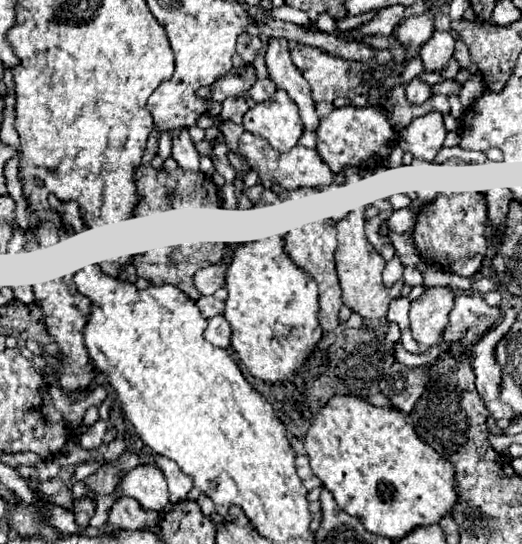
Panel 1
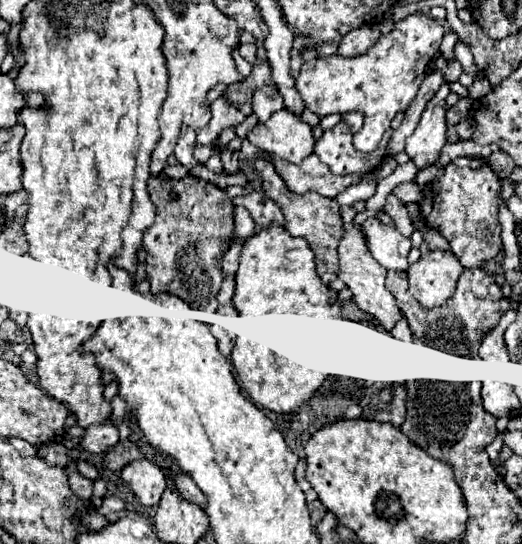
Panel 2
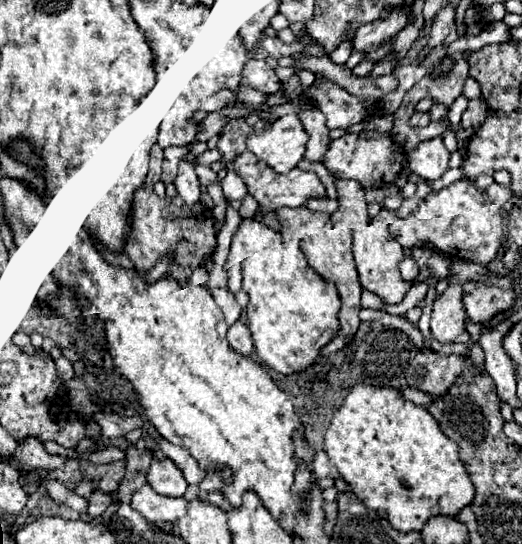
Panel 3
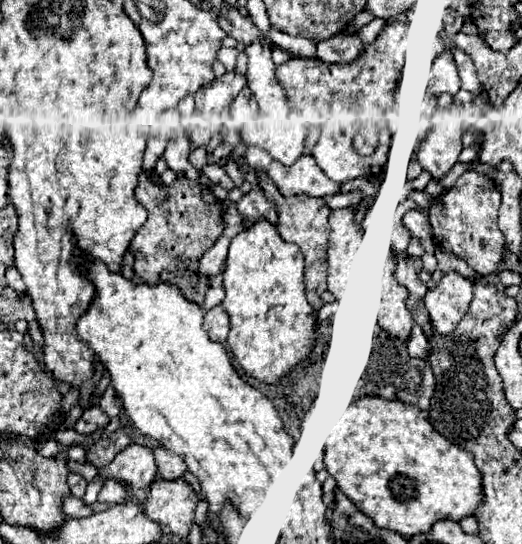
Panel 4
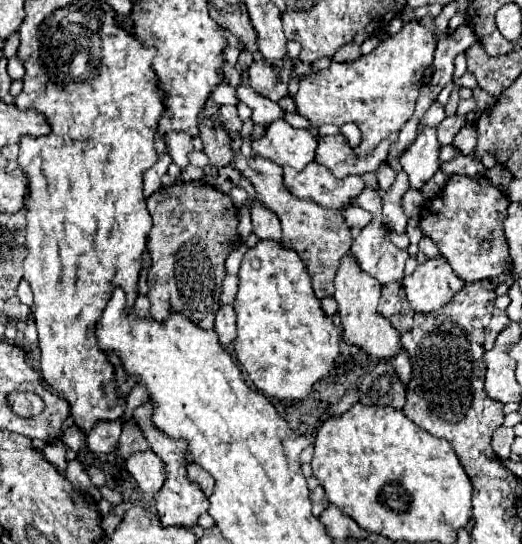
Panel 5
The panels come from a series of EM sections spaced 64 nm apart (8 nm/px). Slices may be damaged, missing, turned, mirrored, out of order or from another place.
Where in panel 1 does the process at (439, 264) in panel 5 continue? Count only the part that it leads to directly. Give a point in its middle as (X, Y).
(430, 313)

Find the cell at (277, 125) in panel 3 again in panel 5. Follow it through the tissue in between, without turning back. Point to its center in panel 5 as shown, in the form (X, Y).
(284, 145)

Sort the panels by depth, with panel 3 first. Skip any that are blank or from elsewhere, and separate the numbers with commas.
3, 1, 4, 2, 5

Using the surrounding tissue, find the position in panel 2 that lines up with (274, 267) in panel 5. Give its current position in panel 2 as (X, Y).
(276, 257)

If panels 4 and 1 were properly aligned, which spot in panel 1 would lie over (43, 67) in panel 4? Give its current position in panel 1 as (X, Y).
(63, 67)

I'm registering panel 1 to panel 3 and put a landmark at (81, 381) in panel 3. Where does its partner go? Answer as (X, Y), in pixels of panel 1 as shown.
(59, 385)

